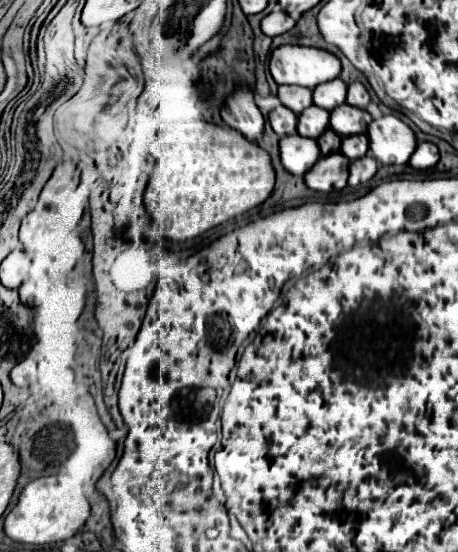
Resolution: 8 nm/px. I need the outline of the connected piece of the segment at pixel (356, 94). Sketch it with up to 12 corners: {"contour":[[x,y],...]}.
{"contour":[[359,82],[349,84],[347,102],[367,110],[371,104],[369,92]]}

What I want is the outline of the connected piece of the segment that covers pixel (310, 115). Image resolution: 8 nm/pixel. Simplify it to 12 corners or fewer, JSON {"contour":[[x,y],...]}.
{"contour":[[317,106],[305,110],[297,134],[317,140],[329,128],[329,112]]}

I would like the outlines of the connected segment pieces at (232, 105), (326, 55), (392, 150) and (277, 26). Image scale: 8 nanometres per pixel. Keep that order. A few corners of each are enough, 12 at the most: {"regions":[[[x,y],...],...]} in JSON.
{"regions":[[[237,92],[221,110],[229,128],[249,142],[263,136],[265,118],[251,92]],[[287,44],[273,50],[277,84],[313,90],[335,80],[331,52]],[[397,116],[369,124],[369,154],[379,166],[407,164],[417,144]],[[283,10],[261,20],[261,30],[271,38],[285,34],[295,20]]]}

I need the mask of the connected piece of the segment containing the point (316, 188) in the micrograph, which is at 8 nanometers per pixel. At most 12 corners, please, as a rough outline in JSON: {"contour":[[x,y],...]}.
{"contour":[[339,152],[323,156],[305,174],[313,192],[347,184],[349,160]]}

